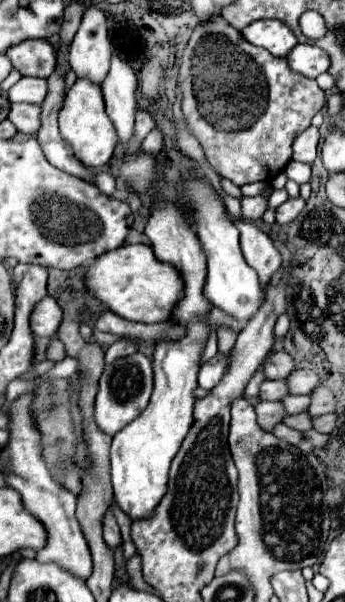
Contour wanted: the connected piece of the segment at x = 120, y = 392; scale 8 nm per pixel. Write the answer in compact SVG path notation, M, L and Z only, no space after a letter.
M133 353L105 365L103 375L99 379L99 393L95 401L95 421L101 427L101 431L115 435L125 425L129 425L147 407L151 391L153 391L153 369L151 361L143 353Z

